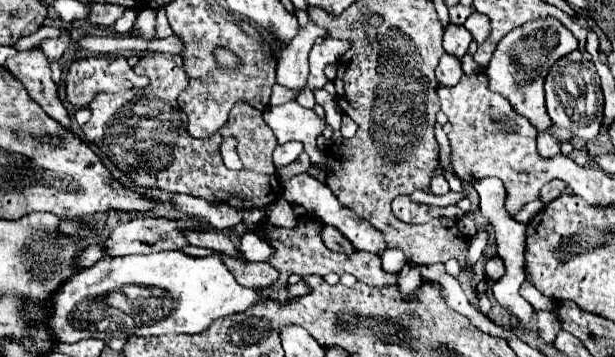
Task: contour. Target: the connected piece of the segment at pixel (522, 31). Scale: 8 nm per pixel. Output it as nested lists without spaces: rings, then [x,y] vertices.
[[[557,19],[529,21],[509,31],[497,43],[491,63],[487,65],[487,69],[483,69],[489,79],[489,91],[503,95],[511,103],[511,107],[519,115],[525,115],[537,131],[547,131],[553,123],[545,107],[545,89],[543,89],[545,79],[553,63],[557,63],[561,57],[569,55],[575,49],[577,49],[577,39],[573,39],[571,31],[565,29],[561,23],[557,23]]]

